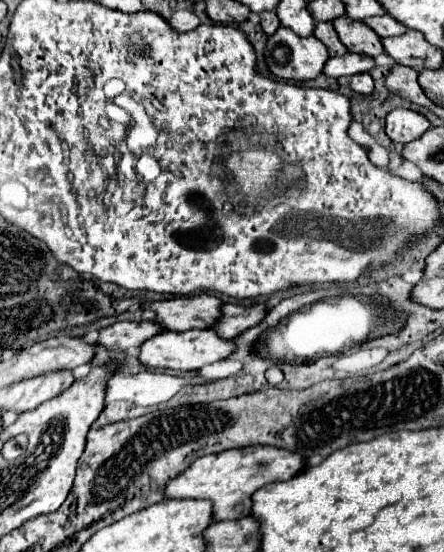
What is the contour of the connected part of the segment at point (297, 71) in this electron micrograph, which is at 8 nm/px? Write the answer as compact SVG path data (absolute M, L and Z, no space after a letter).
M280 27L266 43L266 65L282 79L314 79L328 61L328 49L314 35L298 37L292 29Z

